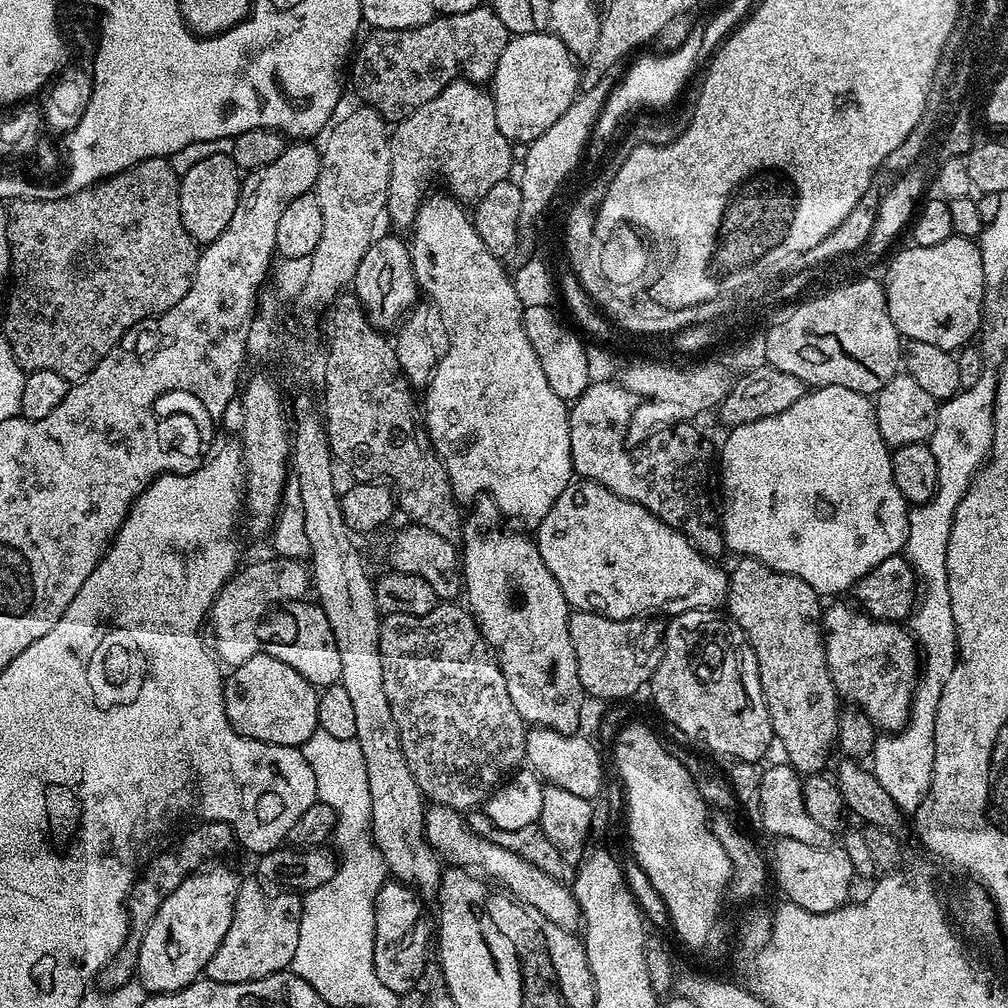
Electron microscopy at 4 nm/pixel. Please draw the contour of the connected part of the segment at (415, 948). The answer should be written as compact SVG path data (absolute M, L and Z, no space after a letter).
M386 882L378 890L376 899L376 921L374 922L374 970L382 978L382 986L390 986L397 994L411 992L417 987L424 963L428 960L428 939L433 939L434 928L428 925L424 904L419 900L417 889L403 882Z

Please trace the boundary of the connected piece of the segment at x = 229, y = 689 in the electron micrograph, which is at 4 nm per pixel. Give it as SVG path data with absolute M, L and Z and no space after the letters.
M257 651L256 655L246 658L246 662L235 665L224 680L224 713L232 724L233 732L251 740L261 740L267 744L277 744L287 748L300 748L318 730L319 700L317 689L294 666L278 662L267 651Z

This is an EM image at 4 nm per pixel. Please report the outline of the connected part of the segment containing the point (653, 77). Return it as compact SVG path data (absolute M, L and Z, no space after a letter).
M705 19L696 21L684 42L674 52L656 59L652 55L646 54L640 58L635 57L629 63L631 66L623 80L621 78L611 90L610 95L607 96L606 106L608 110L606 110L604 118L598 121L593 128L596 131L596 137L594 137L594 144L592 144L592 158L598 158L602 154L602 138L614 138L618 134L617 130L622 118L630 113L633 115L639 110L660 110L663 109L662 106L670 103L673 105L679 99L690 82L688 80L694 70L696 60L703 46L706 45L706 23Z

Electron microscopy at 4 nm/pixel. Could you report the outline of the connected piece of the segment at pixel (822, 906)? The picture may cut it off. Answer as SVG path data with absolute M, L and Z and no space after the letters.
M779 838L770 852L770 872L777 884L785 892L791 903L811 912L829 912L849 903L854 873L850 858L843 847L815 848L794 842L794 838Z

